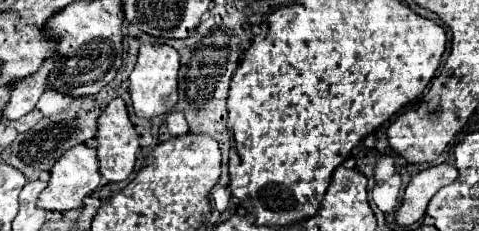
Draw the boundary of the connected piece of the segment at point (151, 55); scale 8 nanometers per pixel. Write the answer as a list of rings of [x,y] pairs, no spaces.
[[[142,45],[134,71],[130,73],[130,95],[134,113],[142,119],[154,119],[172,111],[178,101],[178,69],[180,55],[170,45]]]

